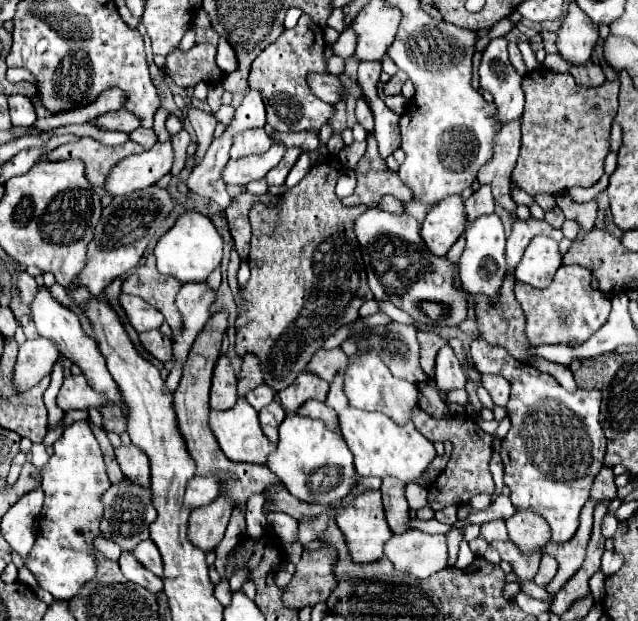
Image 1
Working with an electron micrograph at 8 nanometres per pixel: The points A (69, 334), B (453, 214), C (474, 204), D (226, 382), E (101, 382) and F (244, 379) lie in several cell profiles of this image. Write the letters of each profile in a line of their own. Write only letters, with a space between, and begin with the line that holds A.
A E
B
C
D
F

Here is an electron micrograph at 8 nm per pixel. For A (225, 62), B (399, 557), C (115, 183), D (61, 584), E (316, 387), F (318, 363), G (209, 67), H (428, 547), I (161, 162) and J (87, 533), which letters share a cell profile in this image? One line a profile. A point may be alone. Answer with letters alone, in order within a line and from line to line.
A
B H
C I
D J
E
F
G

